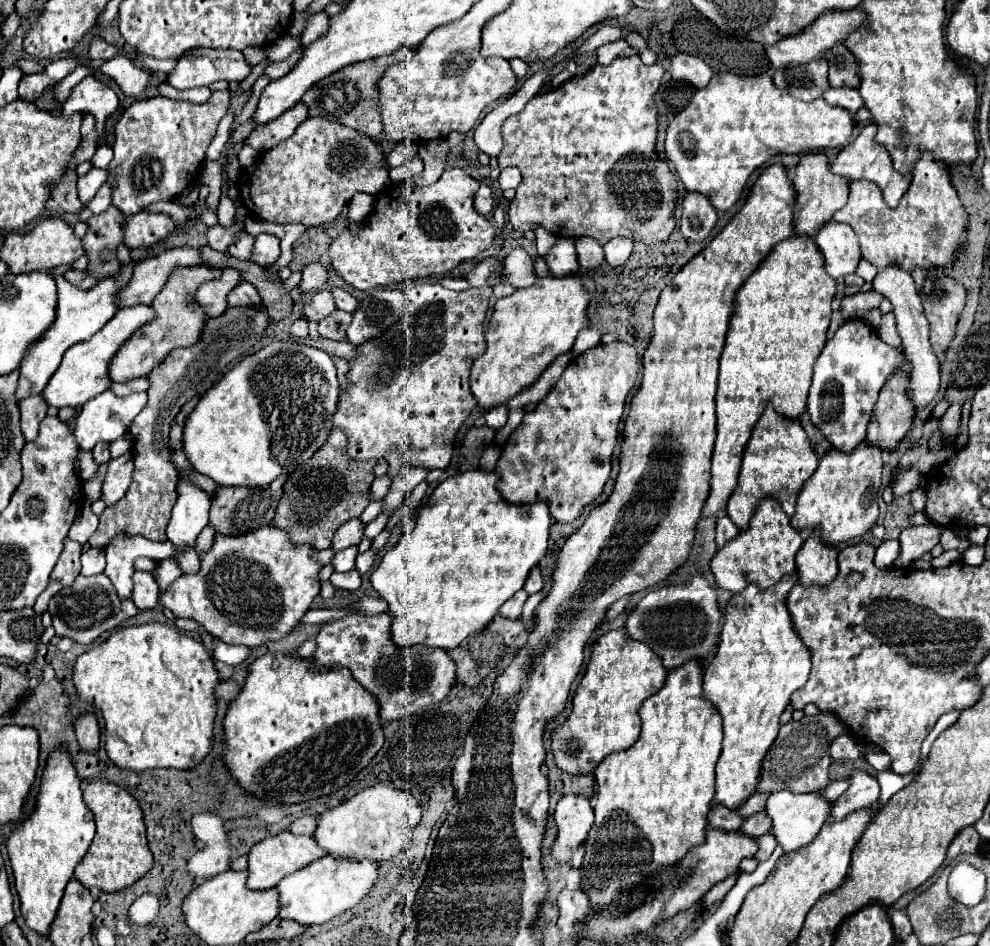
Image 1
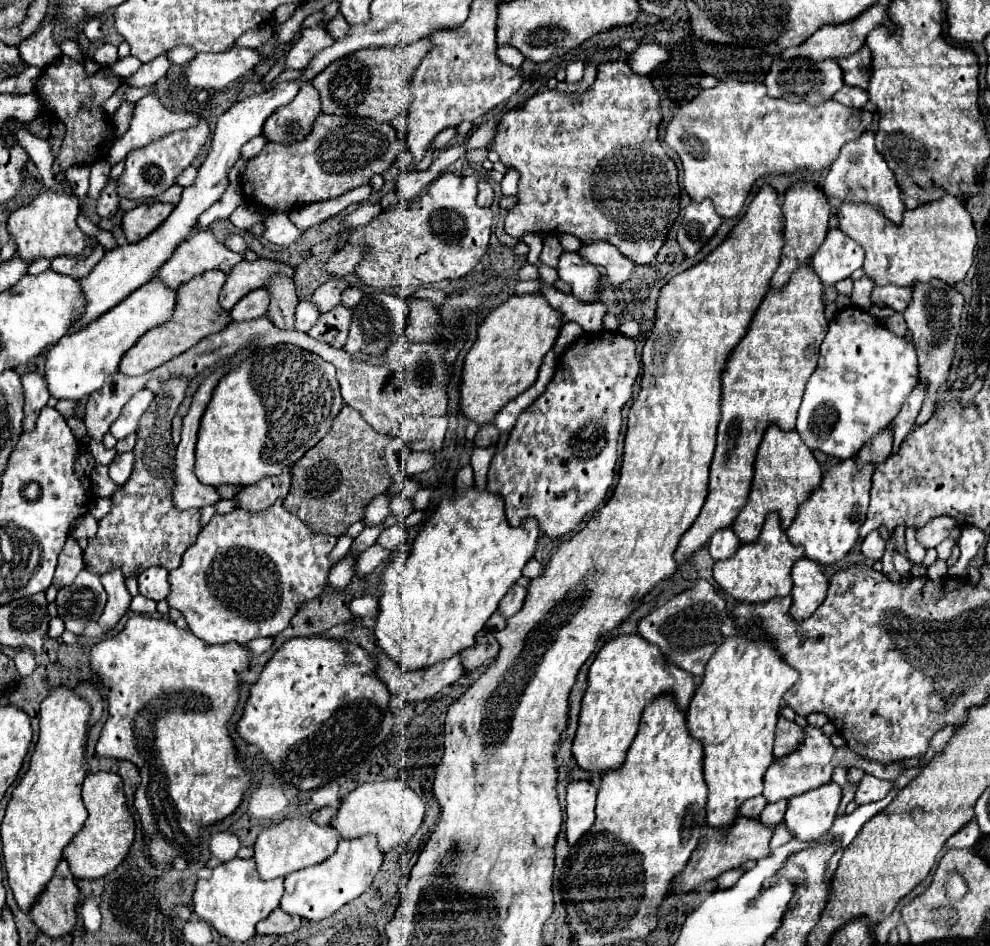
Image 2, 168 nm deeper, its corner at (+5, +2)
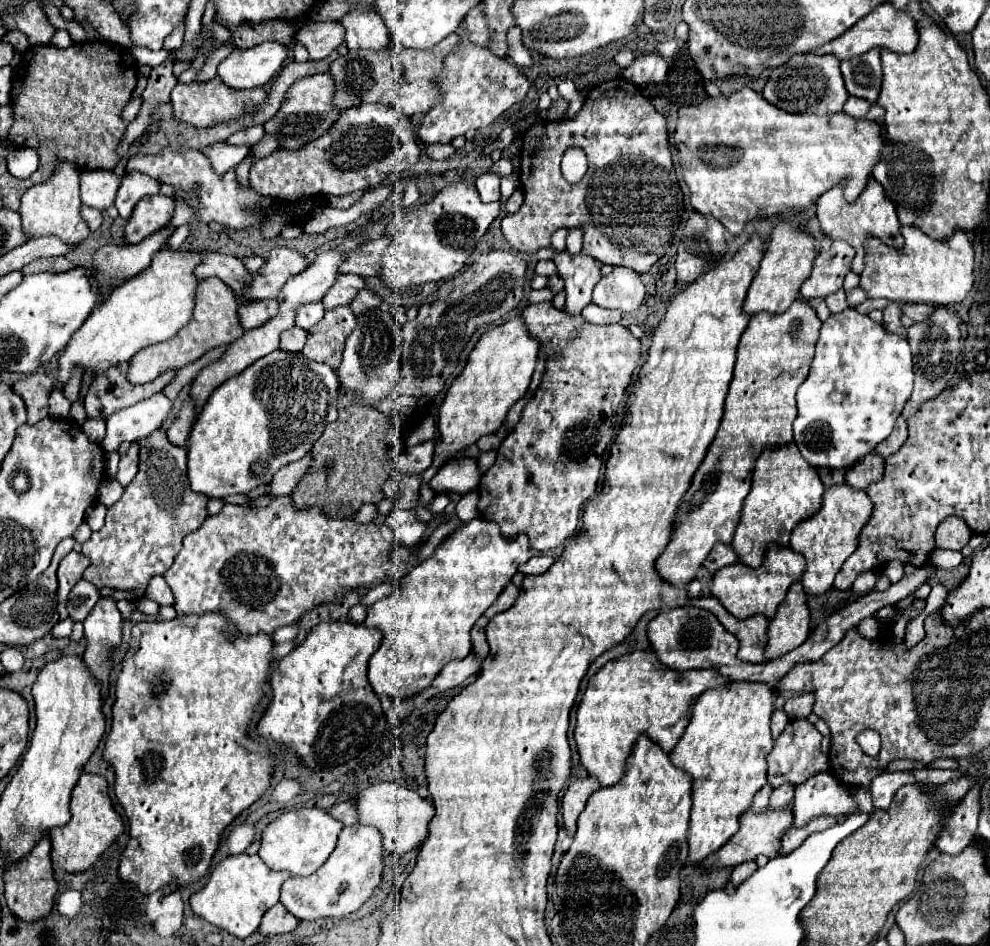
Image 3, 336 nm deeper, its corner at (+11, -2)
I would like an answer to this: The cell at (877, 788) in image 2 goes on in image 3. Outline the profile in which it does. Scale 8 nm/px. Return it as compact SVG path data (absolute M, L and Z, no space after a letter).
M883 772L879 774L873 784L871 784L871 796L875 808L889 808L895 792L905 786L905 784L915 784L913 772Z

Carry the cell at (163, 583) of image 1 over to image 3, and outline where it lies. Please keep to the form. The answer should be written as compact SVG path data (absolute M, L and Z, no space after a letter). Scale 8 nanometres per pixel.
M81 580L81 582L73 588L73 592L71 592L69 600L67 600L69 616L71 616L75 622L83 622L83 620L91 614L93 606L97 604L97 600L99 600L99 590L93 588L91 582Z

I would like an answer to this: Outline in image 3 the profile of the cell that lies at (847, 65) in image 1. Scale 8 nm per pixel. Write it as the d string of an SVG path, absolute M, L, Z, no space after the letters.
M873 48L855 60L841 62L841 74L845 78L847 92L851 96L865 98L867 102L875 104L881 92L881 48Z

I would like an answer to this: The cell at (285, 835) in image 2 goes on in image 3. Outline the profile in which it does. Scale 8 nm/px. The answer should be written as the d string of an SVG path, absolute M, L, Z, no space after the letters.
M325 808L289 810L265 828L261 836L259 856L271 870L287 870L293 876L307 876L329 858L341 830L343 824L335 820Z

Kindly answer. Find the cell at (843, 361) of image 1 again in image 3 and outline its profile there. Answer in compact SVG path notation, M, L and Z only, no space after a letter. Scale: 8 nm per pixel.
M855 308L831 314L821 326L809 376L797 390L799 414L795 418L793 432L801 456L815 468L851 468L863 456L871 454L873 448L891 434L897 416L911 396L911 390L913 356L907 336L883 330L883 324L873 322L869 316L859 314Z

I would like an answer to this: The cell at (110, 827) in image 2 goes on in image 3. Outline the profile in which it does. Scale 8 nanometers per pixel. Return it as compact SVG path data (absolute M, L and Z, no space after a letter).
M81 774L71 792L71 820L65 826L49 830L51 838L51 862L55 872L83 872L99 860L99 856L113 844L123 832L123 820L113 810L107 780L95 774Z

